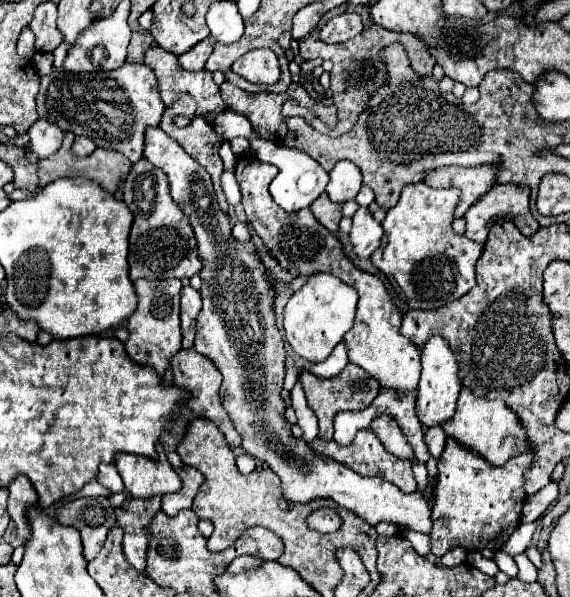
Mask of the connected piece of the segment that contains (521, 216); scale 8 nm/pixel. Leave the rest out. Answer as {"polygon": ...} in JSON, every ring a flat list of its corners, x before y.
{"polygon":[[507,183,507,185,493,185,493,189,489,189,483,197,477,199,477,203,473,207,469,207,469,211,465,213,465,221,467,221,467,231,465,235,471,241,477,243,485,243,487,241,487,233,489,227,493,225,493,221,497,219,509,219,515,221,515,225,519,227,519,231,523,235,533,235,539,229,539,223,533,219,531,211,529,211,529,193,531,189,527,185,515,185,515,183]]}

